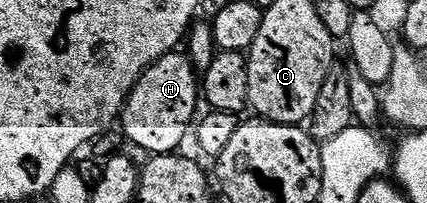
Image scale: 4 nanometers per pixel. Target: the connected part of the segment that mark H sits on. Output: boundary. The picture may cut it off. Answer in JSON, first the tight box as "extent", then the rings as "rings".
{"extent":[118,52,198,154],"rings":[[[187,52],[164,53],[140,72],[140,78],[129,91],[128,98],[124,100],[124,108],[120,111],[118,125],[124,128],[125,135],[138,148],[145,149],[145,154],[175,153],[181,148],[179,145],[183,143],[184,136],[187,133],[189,136],[190,126],[197,116],[196,101],[198,105],[198,70],[192,60],[188,58]]]}

